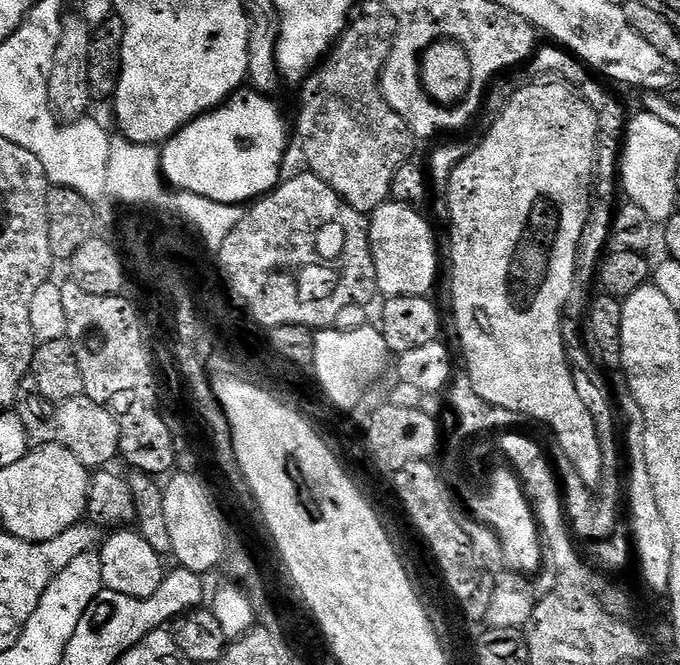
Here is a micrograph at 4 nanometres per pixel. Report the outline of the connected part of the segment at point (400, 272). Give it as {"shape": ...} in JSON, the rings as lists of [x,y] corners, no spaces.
{"shape":[[[386,202],[370,214],[368,237],[376,270],[376,290],[381,297],[428,296],[436,284],[436,240],[421,213],[404,204]]]}

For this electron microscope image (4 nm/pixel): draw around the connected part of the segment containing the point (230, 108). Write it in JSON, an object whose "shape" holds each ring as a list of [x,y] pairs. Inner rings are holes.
{"shape":[[[244,90],[232,97],[223,106],[215,108],[205,116],[192,120],[185,128],[175,132],[163,145],[161,170],[163,179],[171,187],[182,191],[192,191],[214,202],[247,205],[262,196],[268,195],[277,184],[281,183],[280,167],[284,164],[284,151],[290,140],[290,124],[284,121],[278,105],[265,93]]]}

